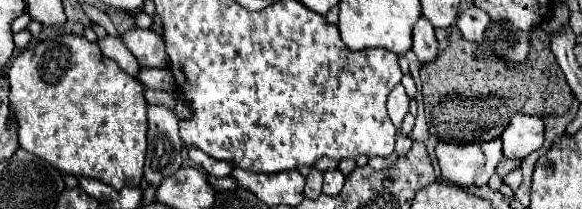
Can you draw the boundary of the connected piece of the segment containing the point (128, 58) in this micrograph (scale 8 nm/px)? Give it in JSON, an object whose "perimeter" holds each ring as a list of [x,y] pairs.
{"perimeter":[[[107,36],[107,38],[99,40],[97,44],[99,44],[101,52],[103,52],[107,58],[115,60],[115,62],[121,66],[121,70],[125,70],[125,72],[131,74],[131,76],[135,76],[135,74],[139,72],[139,62],[137,62],[135,56],[127,50],[127,46],[121,44],[119,38]]]}

